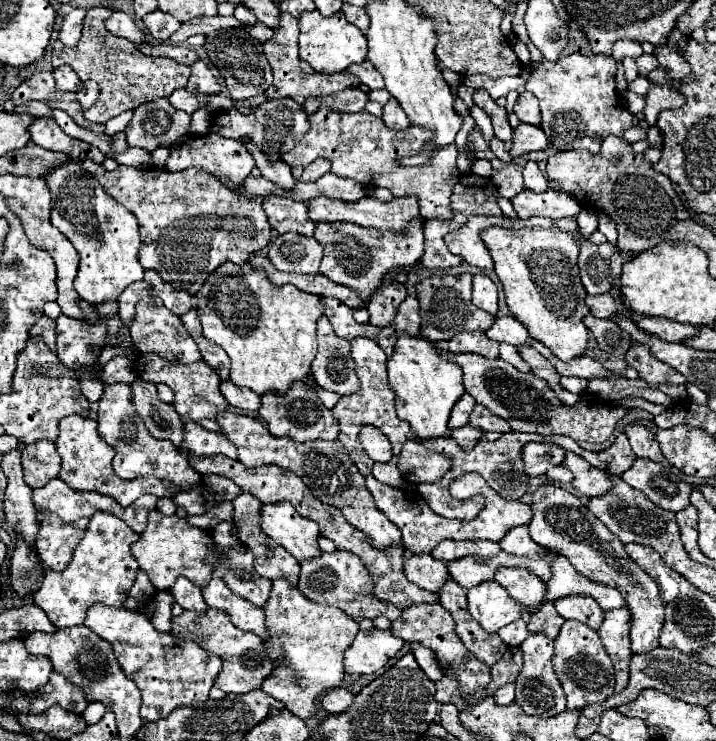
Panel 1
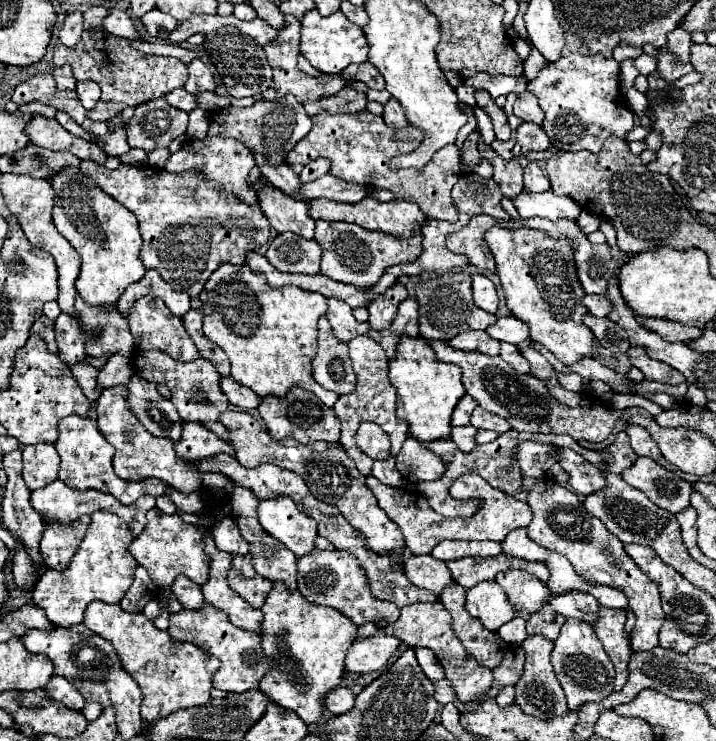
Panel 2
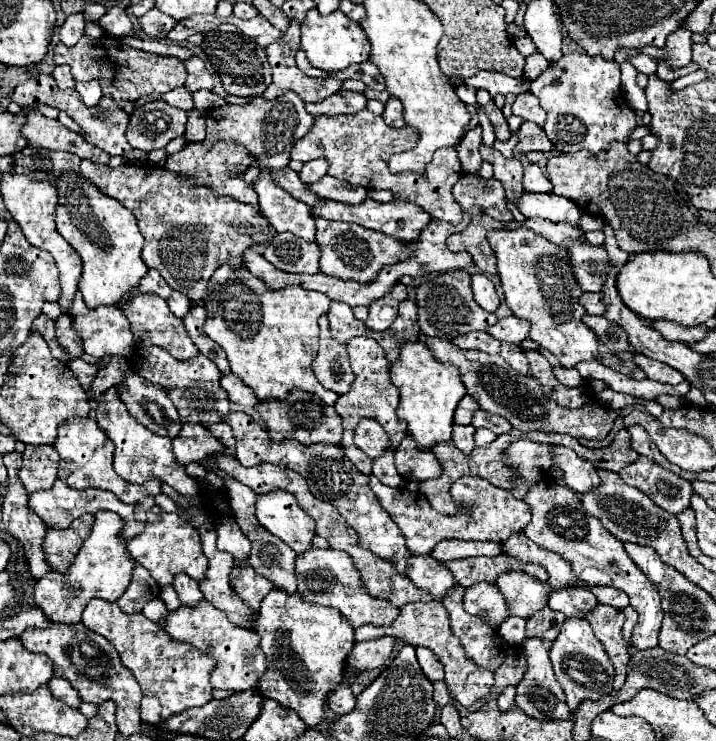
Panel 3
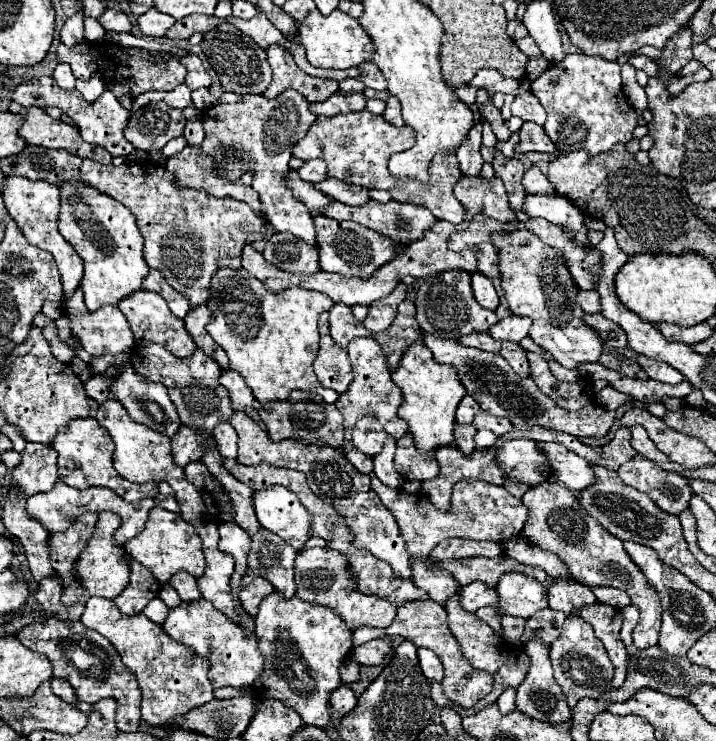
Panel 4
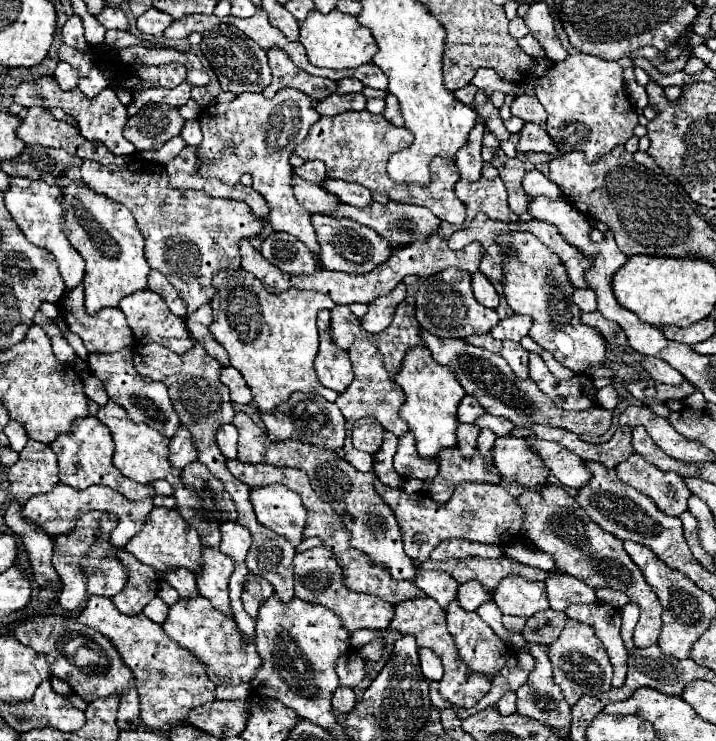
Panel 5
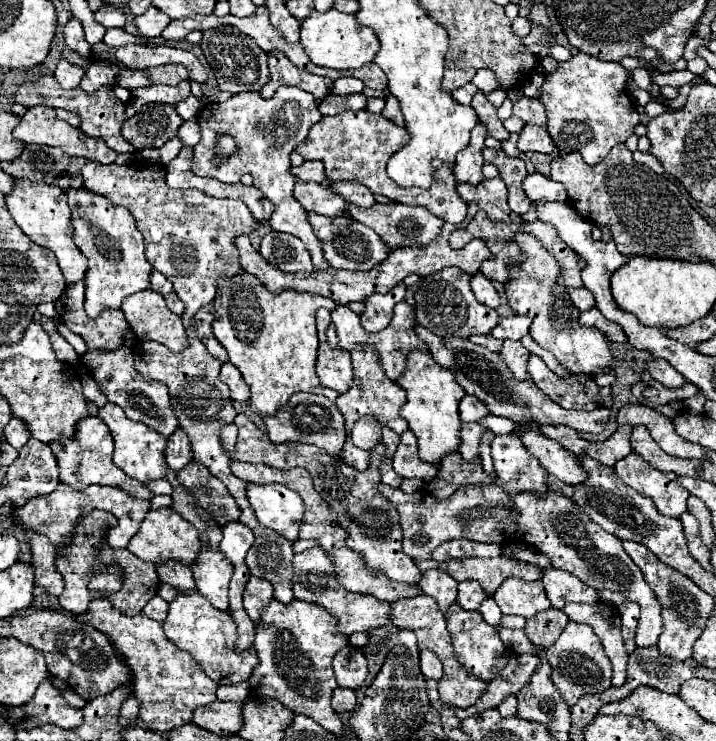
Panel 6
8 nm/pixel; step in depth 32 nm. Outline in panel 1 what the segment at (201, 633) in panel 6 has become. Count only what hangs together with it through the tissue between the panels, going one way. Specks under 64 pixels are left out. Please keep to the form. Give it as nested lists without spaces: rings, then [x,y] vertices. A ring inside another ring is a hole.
[[[208,608],[204,614],[182,612],[180,616],[172,618],[172,636],[182,638],[182,640],[192,640],[198,646],[202,646],[204,650],[208,650],[216,656],[222,656],[224,666],[222,666],[222,672],[218,674],[214,686],[224,692],[244,694],[244,692],[256,690],[256,688],[260,688],[264,678],[268,678],[274,670],[274,664],[268,658],[268,652],[264,648],[264,642],[256,634],[236,628],[228,620],[226,612],[220,612],[214,608]]]

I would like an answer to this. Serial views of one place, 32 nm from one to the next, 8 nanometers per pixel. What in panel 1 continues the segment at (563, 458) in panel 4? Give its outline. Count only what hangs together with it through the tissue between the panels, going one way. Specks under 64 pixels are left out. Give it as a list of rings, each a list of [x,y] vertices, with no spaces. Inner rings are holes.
[[[566,452],[564,458],[564,468],[568,468],[570,472],[574,472],[574,488],[590,498],[598,498],[604,496],[612,490],[612,480],[606,472],[600,472],[598,468],[592,468],[586,460],[582,460],[580,456],[576,456],[574,452]]]

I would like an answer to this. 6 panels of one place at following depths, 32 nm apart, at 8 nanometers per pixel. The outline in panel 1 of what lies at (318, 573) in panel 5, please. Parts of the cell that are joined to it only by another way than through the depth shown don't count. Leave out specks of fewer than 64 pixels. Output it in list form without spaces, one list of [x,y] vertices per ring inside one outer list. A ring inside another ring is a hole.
[[[334,550],[330,554],[320,554],[318,558],[310,560],[308,564],[304,562],[302,572],[300,572],[300,580],[298,580],[298,588],[308,600],[336,606],[358,622],[362,622],[364,618],[376,618],[380,614],[388,616],[394,622],[402,614],[402,610],[398,606],[376,598],[368,568],[362,564],[362,560],[356,554],[346,552],[346,550]]]

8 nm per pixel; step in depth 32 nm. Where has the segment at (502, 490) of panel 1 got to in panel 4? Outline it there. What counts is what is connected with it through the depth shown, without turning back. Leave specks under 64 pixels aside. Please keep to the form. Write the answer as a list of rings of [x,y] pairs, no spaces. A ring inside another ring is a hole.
[[[514,428],[512,432],[504,434],[496,440],[494,446],[484,450],[474,450],[470,456],[464,456],[456,446],[444,446],[434,452],[440,472],[444,478],[448,478],[452,484],[460,478],[480,478],[496,486],[506,486],[506,476],[500,464],[496,464],[496,448],[500,448],[500,440],[514,440],[514,438],[526,438],[526,430]]]

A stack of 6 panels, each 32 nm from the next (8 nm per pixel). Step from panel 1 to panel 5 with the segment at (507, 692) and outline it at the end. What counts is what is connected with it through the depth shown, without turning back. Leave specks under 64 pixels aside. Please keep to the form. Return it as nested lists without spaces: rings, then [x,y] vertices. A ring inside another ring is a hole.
[[[506,692],[506,694],[500,698],[498,710],[500,710],[500,714],[504,714],[504,716],[516,712],[516,692]]]

